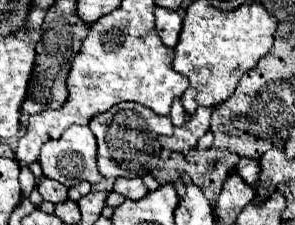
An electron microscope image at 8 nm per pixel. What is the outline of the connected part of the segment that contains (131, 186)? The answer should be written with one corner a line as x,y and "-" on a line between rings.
122,178
122,180
116,180
114,192
122,194
128,200
140,200
140,198
144,198
148,194
142,178

